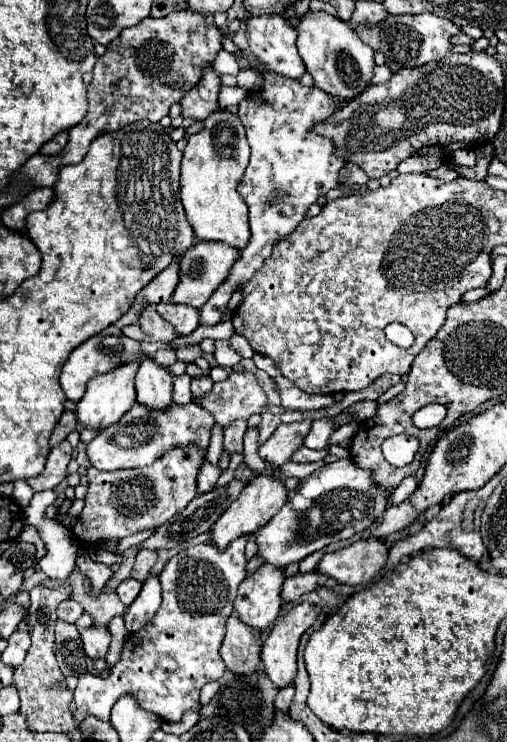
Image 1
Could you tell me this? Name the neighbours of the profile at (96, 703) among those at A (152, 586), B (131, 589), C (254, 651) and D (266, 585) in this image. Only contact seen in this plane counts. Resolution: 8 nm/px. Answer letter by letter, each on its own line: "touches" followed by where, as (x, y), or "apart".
A: touches (156, 610)
B: apart
C: touches (222, 641)
D: touches (237, 593)

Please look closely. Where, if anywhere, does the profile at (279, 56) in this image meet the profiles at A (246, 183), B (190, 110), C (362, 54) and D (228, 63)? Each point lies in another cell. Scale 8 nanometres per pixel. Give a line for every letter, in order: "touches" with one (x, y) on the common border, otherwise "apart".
A: touches (282, 76)
B: apart
C: touches (297, 47)
D: apart

